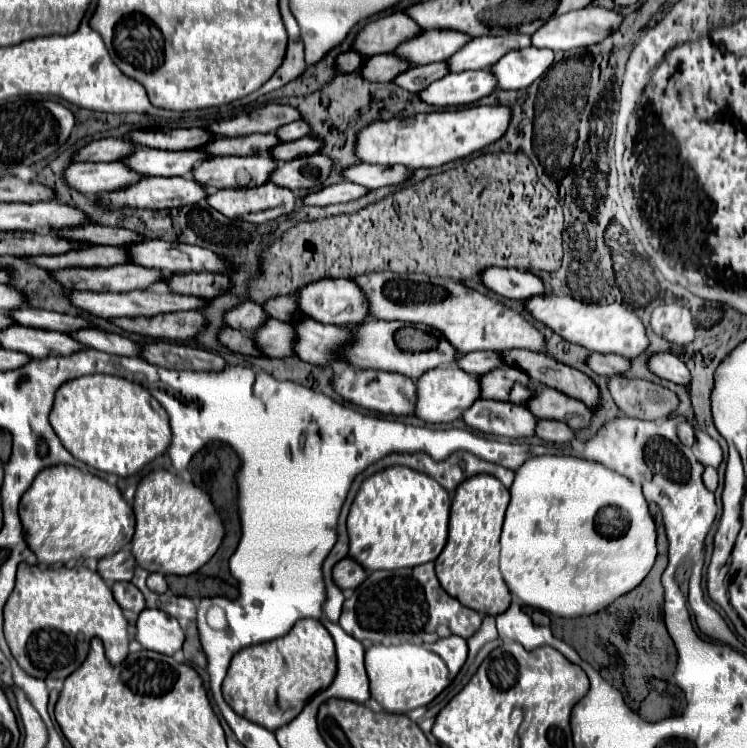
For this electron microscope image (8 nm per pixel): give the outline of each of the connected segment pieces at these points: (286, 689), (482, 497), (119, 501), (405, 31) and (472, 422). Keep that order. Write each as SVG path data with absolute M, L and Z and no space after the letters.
M303 618L285 636L239 650L223 680L223 698L239 716L277 730L291 722L311 696L333 682L335 668L335 648L329 632L319 620Z
M489 474L465 480L453 494L449 536L443 552L435 560L435 572L453 598L481 614L499 614L511 604L511 594L499 572L499 534L509 504L509 490Z
M65 464L45 468L35 476L29 490L21 496L19 518L29 548L43 564L79 558L99 560L125 548L135 532L133 508L123 500L117 486Z
M393 12L389 16L381 16L377 20L367 22L353 40L355 52L361 56L375 56L375 54L387 54L397 48L399 42L409 40L419 32L419 26L409 20L407 14Z
M475 400L465 412L463 420L467 426L495 436L523 438L533 436L537 418L521 404L499 402L499 400Z

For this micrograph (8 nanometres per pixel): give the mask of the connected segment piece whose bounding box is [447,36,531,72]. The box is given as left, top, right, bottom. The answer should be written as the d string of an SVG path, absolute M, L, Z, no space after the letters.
M481 36L469 40L459 52L455 52L449 60L449 72L465 72L465 70L483 70L493 66L505 52L521 50L531 44L531 36Z

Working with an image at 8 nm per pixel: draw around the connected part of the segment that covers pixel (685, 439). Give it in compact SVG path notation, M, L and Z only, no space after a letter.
M681 422L681 424L677 426L677 436L679 436L681 444L691 446L691 444L693 444L693 428L691 428L691 424L689 424L689 422Z

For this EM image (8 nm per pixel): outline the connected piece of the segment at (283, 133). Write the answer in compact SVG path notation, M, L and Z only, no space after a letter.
M297 120L297 122L291 122L291 124L285 124L281 126L275 136L279 138L279 142L289 142L289 140L299 140L303 136L309 134L309 124L305 124L303 120Z

